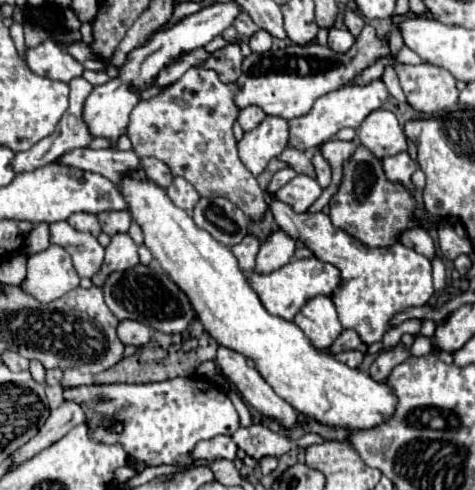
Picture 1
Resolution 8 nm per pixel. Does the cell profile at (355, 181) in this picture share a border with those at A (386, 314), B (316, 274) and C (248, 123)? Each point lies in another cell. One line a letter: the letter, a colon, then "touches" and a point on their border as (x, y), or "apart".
A: touches (356, 238)
B: apart
C: apart

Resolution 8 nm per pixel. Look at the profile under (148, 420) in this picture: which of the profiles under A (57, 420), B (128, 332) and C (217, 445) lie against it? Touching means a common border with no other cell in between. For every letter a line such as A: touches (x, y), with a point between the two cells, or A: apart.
A: touches (80, 407)
B: apart
C: touches (206, 439)

